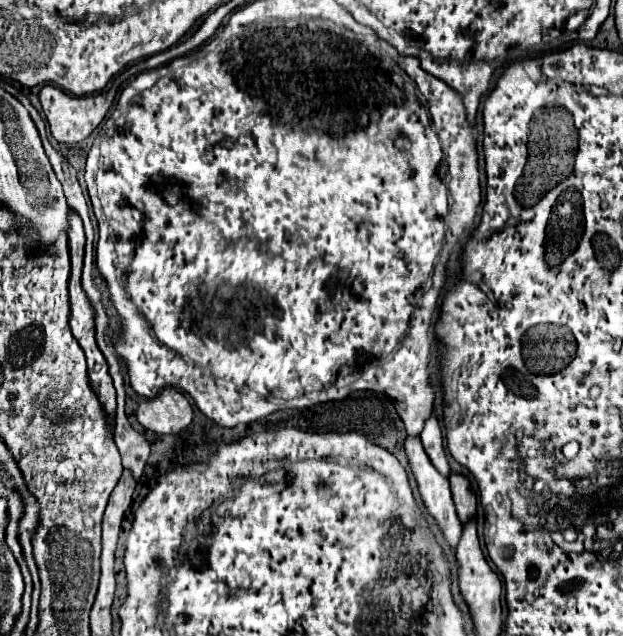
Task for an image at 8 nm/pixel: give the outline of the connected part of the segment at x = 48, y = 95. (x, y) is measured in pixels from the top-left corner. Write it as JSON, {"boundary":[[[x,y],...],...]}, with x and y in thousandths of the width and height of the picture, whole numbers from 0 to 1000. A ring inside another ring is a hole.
{"boundary":[[[183,129],[180,142],[164,145],[164,148],[144,148],[144,151],[116,151],[96,138],[71,135],[64,145],[64,164],[67,164],[67,173],[74,179],[74,192],[80,198],[83,214],[90,217],[90,223],[122,226],[122,223],[132,223],[135,217],[141,217],[161,198],[170,176],[177,173],[177,164],[180,164],[183,148],[186,148],[183,138],[189,138],[189,135],[193,132]]]}

